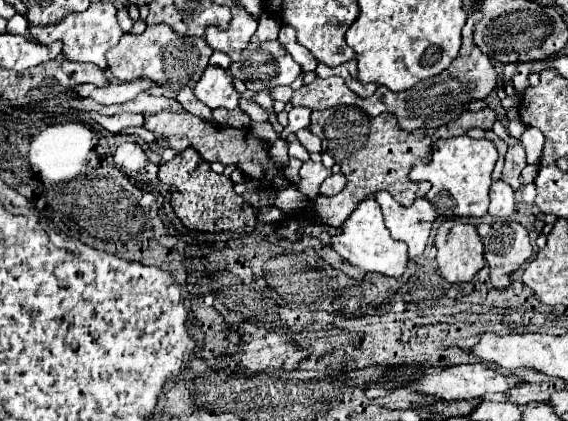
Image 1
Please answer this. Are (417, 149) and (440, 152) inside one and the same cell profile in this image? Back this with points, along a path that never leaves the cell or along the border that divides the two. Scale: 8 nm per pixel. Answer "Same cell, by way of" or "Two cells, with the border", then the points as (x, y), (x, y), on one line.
Two cells, with the border (408, 175), (410, 173), (410, 168), (413, 165), (423, 163), (423, 161), (429, 160), (430, 148), (439, 139), (450, 139), (458, 136), (463, 136)

